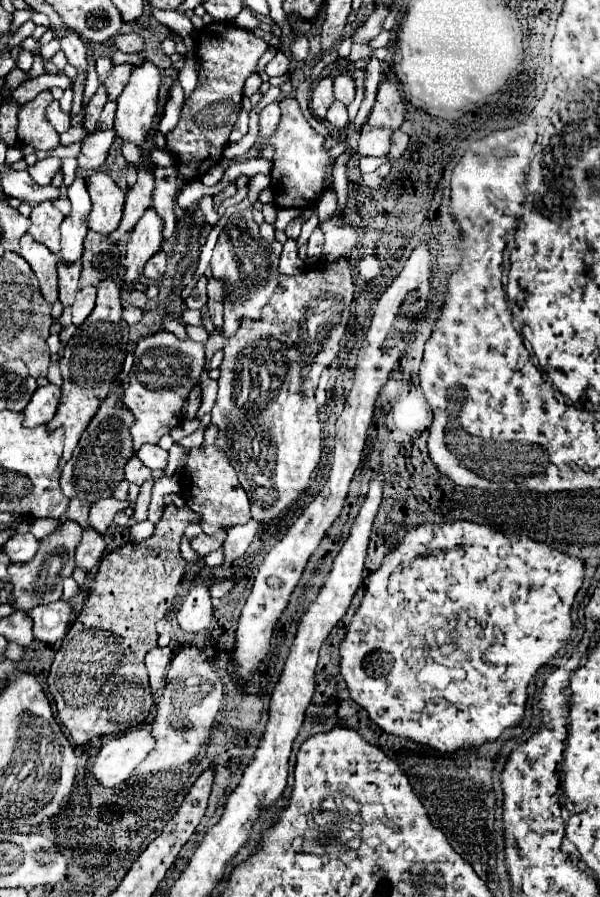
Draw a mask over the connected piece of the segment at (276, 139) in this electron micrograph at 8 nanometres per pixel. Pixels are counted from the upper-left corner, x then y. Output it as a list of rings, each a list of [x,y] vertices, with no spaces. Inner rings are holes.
[[[286,97],[286,99],[282,99],[280,101],[280,109],[282,109],[282,117],[280,117],[280,123],[278,123],[278,127],[276,127],[276,131],[272,133],[272,137],[264,137],[262,139],[262,145],[260,145],[260,150],[262,147],[268,147],[268,145],[272,145],[274,149],[276,149],[276,153],[274,153],[274,167],[272,167],[272,189],[276,189],[274,191],[274,205],[278,207],[278,209],[290,209],[290,207],[312,207],[316,201],[318,201],[318,197],[322,195],[322,191],[326,191],[326,189],[332,189],[332,171],[334,171],[334,159],[330,157],[330,151],[328,149],[324,149],[324,143],[326,143],[326,137],[324,135],[320,135],[320,133],[316,133],[312,127],[310,127],[310,123],[308,123],[308,119],[304,117],[304,113],[302,113],[302,109],[298,107],[298,101],[294,99],[294,97]]]

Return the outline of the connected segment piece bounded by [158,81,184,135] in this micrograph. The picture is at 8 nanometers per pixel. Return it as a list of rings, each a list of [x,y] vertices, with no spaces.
[[[176,81],[174,87],[172,87],[172,91],[170,91],[170,97],[168,97],[168,101],[166,101],[164,115],[162,115],[160,123],[158,123],[158,131],[160,131],[162,135],[168,135],[168,133],[176,127],[176,123],[178,123],[178,119],[180,119],[182,103],[184,103],[184,93],[182,93],[180,83]]]

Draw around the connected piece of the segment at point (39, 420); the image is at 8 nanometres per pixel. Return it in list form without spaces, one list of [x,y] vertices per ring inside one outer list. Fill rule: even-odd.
[[[48,383],[44,387],[38,387],[34,391],[28,407],[24,409],[24,415],[26,415],[24,425],[28,425],[28,427],[46,425],[56,413],[58,401],[60,401],[60,387],[58,385]]]

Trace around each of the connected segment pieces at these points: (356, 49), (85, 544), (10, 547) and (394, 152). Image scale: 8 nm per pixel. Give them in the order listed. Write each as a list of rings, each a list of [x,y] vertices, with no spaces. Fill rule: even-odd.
[[[354,45],[348,61],[360,61],[360,59],[364,59],[364,55],[366,55],[366,59],[370,59],[372,57],[372,51],[374,49],[370,45]]]
[[[86,529],[82,535],[82,541],[76,549],[76,567],[84,569],[84,571],[94,569],[100,563],[104,549],[106,549],[104,537],[98,535],[94,529]]]
[[[16,533],[14,537],[10,537],[4,543],[4,551],[6,551],[6,555],[10,557],[12,563],[26,563],[26,561],[32,559],[32,555],[36,555],[38,539],[30,533],[26,533],[26,535]]]
[[[396,129],[394,133],[392,133],[392,147],[390,147],[390,159],[398,159],[402,153],[404,153],[404,149],[408,147],[408,141],[410,141],[410,137],[406,135],[406,133],[402,133],[400,129]]]

